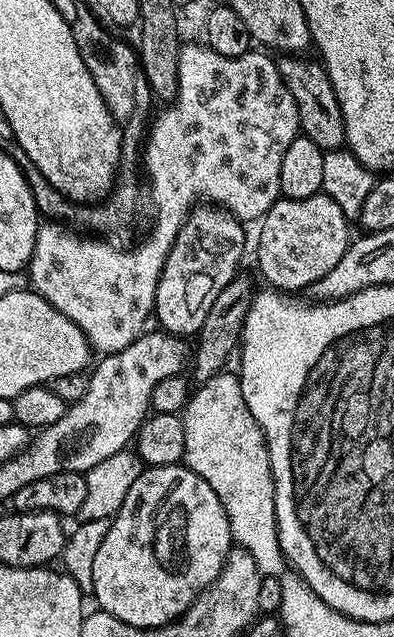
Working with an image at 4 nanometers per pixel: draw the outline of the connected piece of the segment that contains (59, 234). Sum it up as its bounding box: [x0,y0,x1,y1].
[29,42,301,356]

